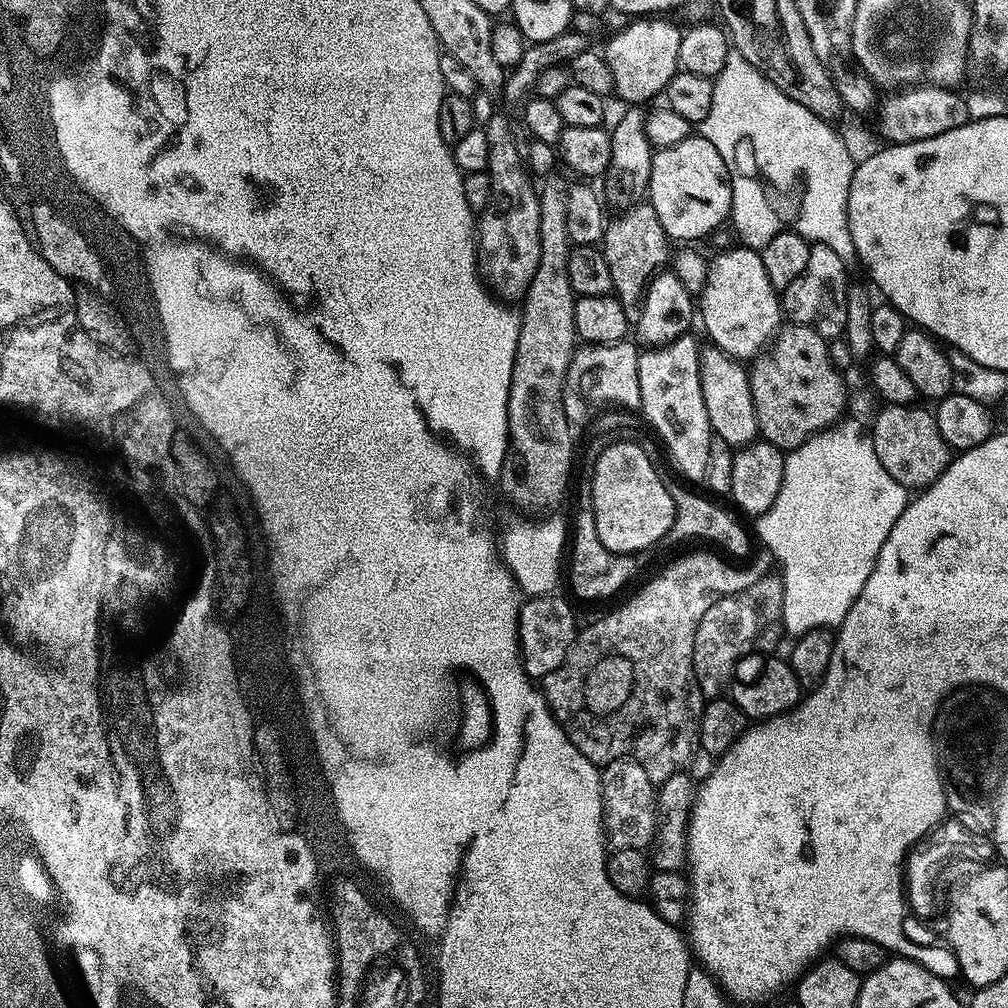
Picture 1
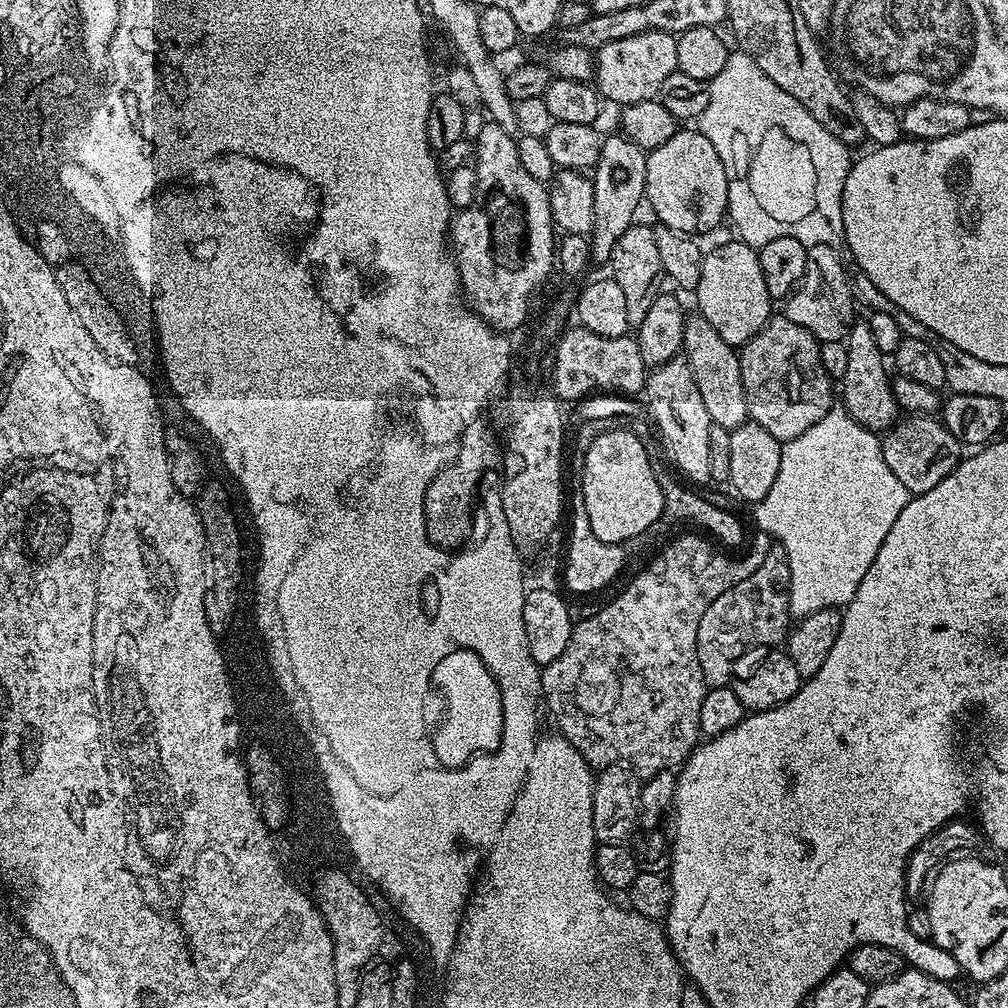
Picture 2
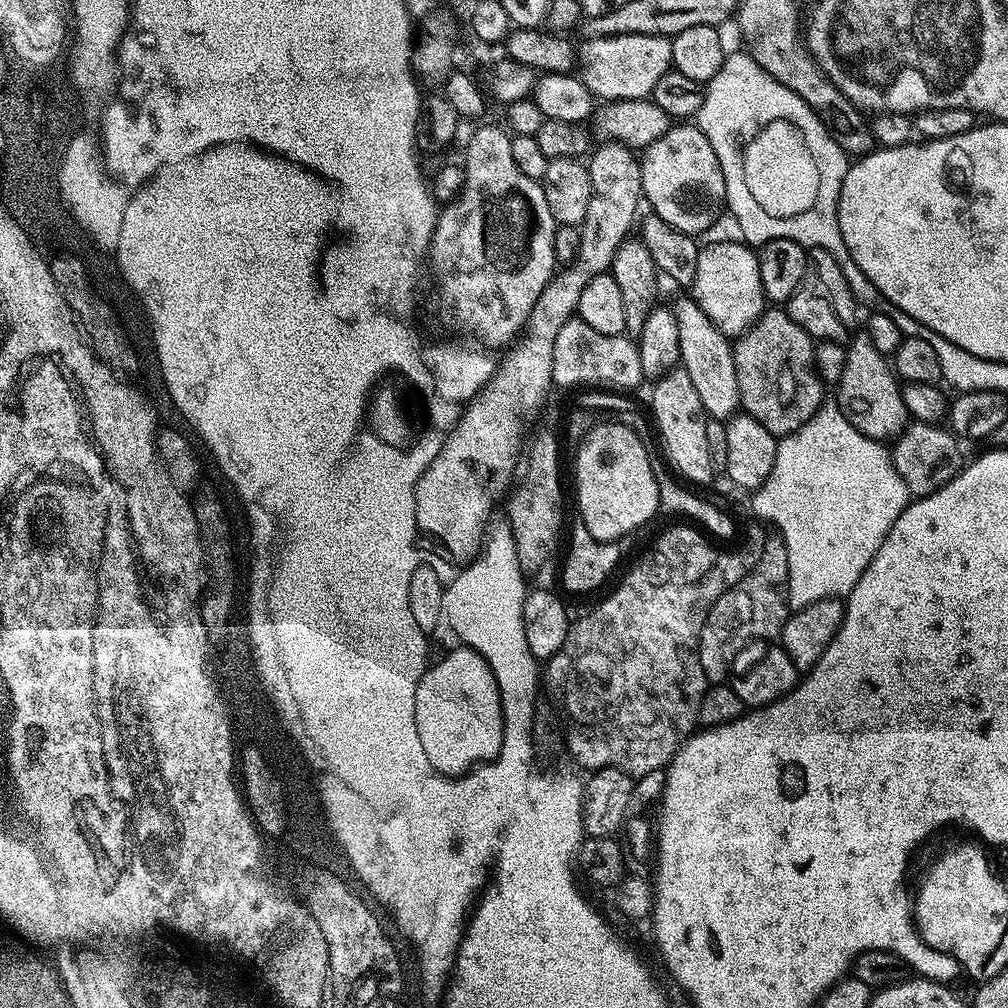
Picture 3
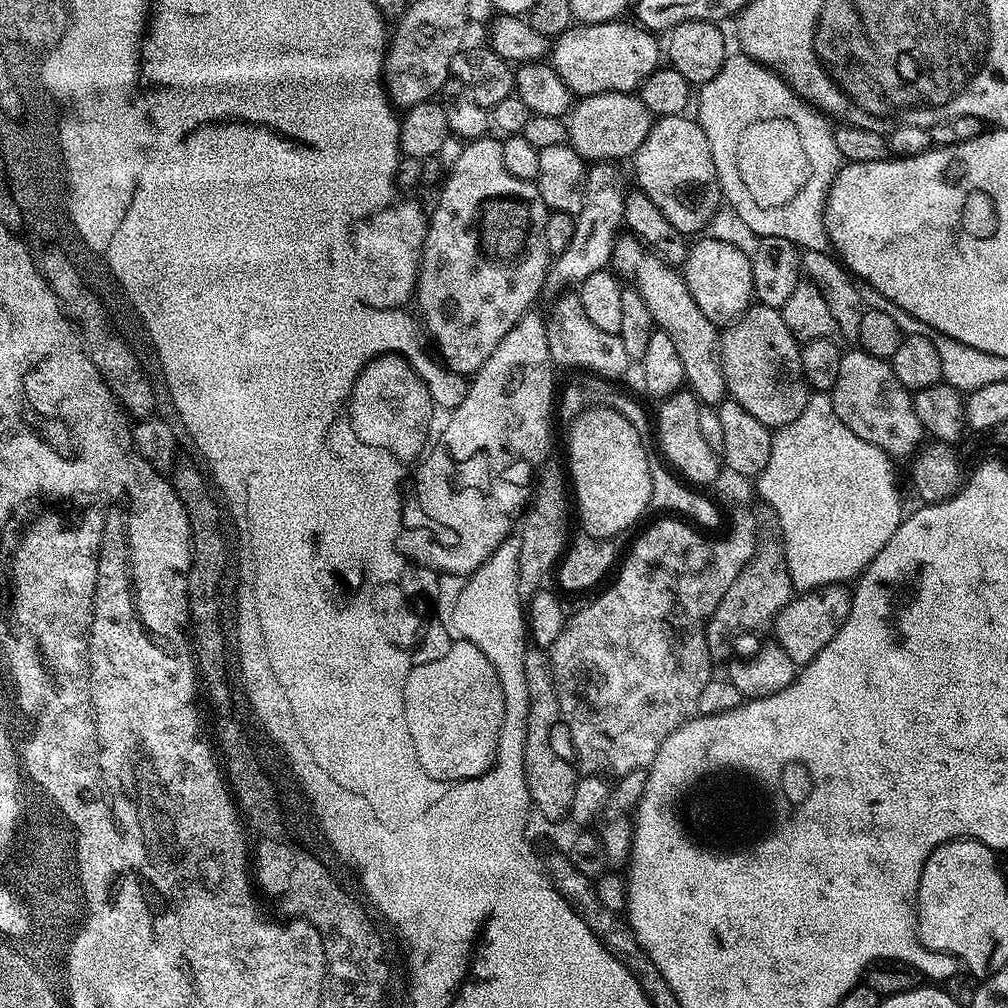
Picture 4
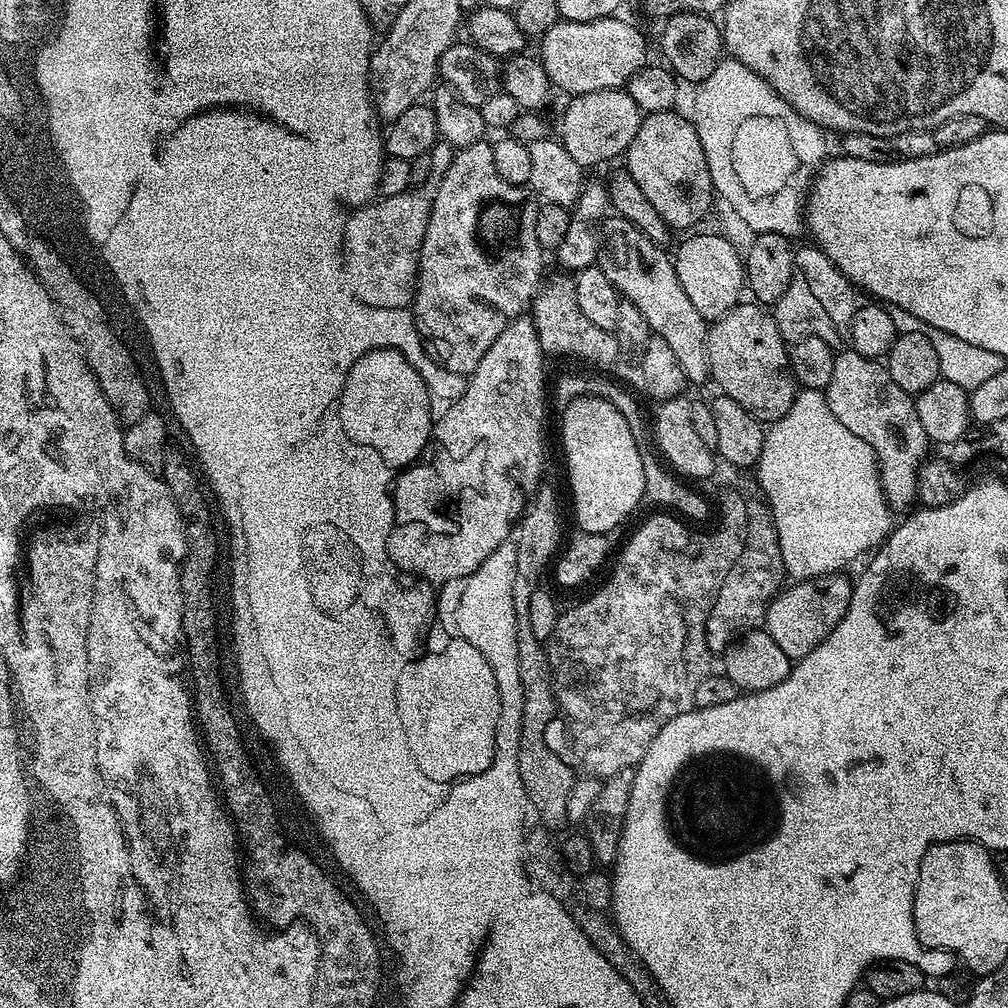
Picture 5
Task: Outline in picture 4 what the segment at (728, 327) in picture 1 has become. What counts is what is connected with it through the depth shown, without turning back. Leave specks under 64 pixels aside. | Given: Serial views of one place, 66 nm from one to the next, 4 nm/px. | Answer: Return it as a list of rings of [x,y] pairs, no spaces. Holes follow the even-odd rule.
[[[701,239],[695,241],[700,248],[694,243],[689,247],[688,255],[692,260],[686,258],[682,269],[682,275],[686,286],[692,284],[690,294],[696,292],[694,302],[700,300],[700,288],[704,288],[704,300],[698,304],[704,304],[702,314],[710,318],[710,322],[717,326],[727,326],[733,320],[740,319],[744,311],[753,303],[752,278],[754,269],[748,261],[748,256],[739,248],[736,242],[727,242],[720,244],[704,244]]]

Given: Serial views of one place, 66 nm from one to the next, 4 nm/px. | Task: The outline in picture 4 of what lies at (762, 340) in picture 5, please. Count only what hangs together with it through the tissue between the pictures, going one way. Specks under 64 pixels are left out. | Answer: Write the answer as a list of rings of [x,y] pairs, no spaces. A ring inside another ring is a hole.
[[[753,303],[740,319],[733,320],[723,329],[720,338],[720,361],[727,395],[754,418],[760,416],[758,422],[771,430],[785,428],[794,422],[794,418],[806,410],[810,395],[810,387],[803,372],[802,352],[796,356],[796,404],[788,404],[792,396],[780,396],[780,388],[776,388],[776,392],[768,388],[768,364],[776,364],[776,360],[768,360],[768,352],[784,352],[784,332],[791,332],[788,340],[797,340],[790,326],[786,326],[783,311],[776,315],[776,320],[764,320],[764,304]]]

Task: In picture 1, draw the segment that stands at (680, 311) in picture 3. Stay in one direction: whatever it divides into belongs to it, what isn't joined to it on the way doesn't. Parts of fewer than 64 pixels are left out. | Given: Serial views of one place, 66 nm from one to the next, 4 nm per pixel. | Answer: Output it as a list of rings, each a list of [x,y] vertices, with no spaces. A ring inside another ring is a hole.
[[[704,346],[700,350],[700,377],[702,378],[702,402],[706,402],[706,418],[710,418],[713,433],[733,446],[743,446],[755,441],[758,429],[754,398],[750,394],[748,368],[733,356],[728,356],[722,349]]]

